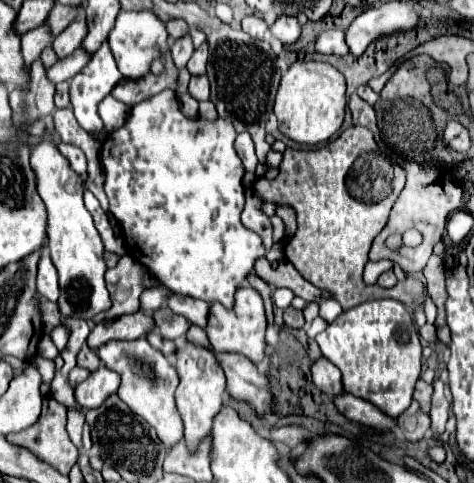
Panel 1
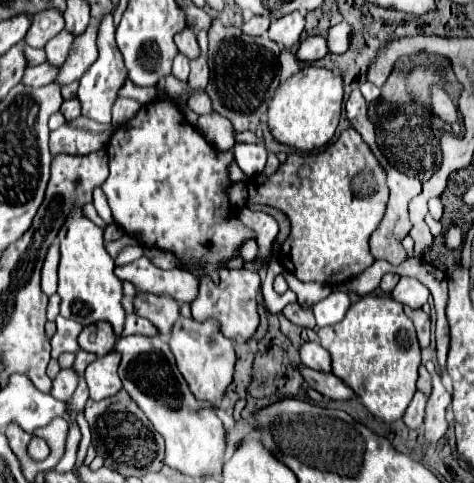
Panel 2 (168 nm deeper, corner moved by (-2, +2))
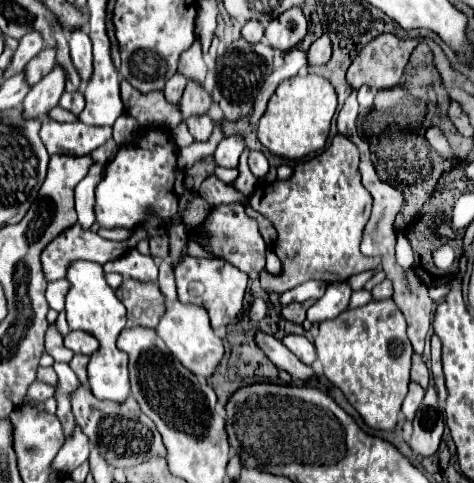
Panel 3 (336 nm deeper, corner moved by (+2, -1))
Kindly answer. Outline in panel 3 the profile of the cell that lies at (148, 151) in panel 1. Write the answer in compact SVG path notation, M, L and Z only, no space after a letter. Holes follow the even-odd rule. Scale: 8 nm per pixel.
M148 128L132 144L122 146L96 188L96 224L100 228L136 228L146 220L146 210L154 210L166 226L182 222L182 212L194 194L184 188L184 174L178 170L176 158L178 146L168 130Z

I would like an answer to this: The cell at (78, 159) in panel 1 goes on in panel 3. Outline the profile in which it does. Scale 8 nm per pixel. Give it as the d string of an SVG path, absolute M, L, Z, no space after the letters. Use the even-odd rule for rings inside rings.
M50 116L42 118L40 138L48 154L70 154L84 156L94 148L106 144L112 138L112 128L88 128L88 124L76 120L72 124L62 124Z

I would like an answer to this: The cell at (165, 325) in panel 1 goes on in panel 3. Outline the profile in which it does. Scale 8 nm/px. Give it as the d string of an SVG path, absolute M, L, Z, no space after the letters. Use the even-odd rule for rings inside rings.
M124 278L116 290L116 296L128 310L130 326L156 328L160 316L164 314L164 296L158 284L144 284L140 280Z

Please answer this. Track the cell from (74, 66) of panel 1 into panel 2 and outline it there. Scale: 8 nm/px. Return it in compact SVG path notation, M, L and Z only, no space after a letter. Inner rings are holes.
M48 61L42 63L42 65L36 65L36 67L28 67L26 73L24 73L24 79L22 83L30 85L30 87L44 87L48 83L54 83L56 77L60 73L60 67L54 67L50 65Z

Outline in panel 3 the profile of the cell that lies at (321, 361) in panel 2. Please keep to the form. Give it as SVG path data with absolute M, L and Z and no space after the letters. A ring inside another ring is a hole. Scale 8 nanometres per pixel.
M288 334L282 338L284 346L288 346L288 350L304 364L312 364L316 360L316 348L314 344L306 338L306 336L296 336L296 334Z

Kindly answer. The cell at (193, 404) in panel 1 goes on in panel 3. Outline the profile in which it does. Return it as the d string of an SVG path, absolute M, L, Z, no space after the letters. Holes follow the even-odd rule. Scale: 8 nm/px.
M180 300L166 302L166 312L156 326L156 334L188 370L202 378L210 378L224 356L224 344L218 336L214 336L206 308L200 308L196 304L180 304Z

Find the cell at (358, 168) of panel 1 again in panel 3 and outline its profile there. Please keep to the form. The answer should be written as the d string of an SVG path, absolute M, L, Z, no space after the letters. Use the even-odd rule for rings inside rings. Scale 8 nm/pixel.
M336 134L330 146L314 156L312 160L300 162L294 166L294 174L290 180L276 180L272 184L260 184L252 196L250 196L250 206L264 214L272 226L278 230L276 238L276 256L282 262L282 272L278 276L270 272L260 272L260 282L264 292L274 292L274 294L284 294L286 290L306 282L308 278L322 278L326 282L336 282L336 280L346 280L352 274L372 270L380 266L380 258L368 258L360 252L360 238L364 224L370 218L370 208L372 208L372 196L366 192L366 188L360 182L360 172L358 172L358 148L346 138Z

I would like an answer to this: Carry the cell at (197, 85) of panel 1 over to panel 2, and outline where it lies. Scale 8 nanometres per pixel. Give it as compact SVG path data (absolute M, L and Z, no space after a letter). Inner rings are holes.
M194 91L194 95L188 99L188 105L192 111L196 111L198 115L206 115L212 111L212 101L210 97L206 95L206 91Z

